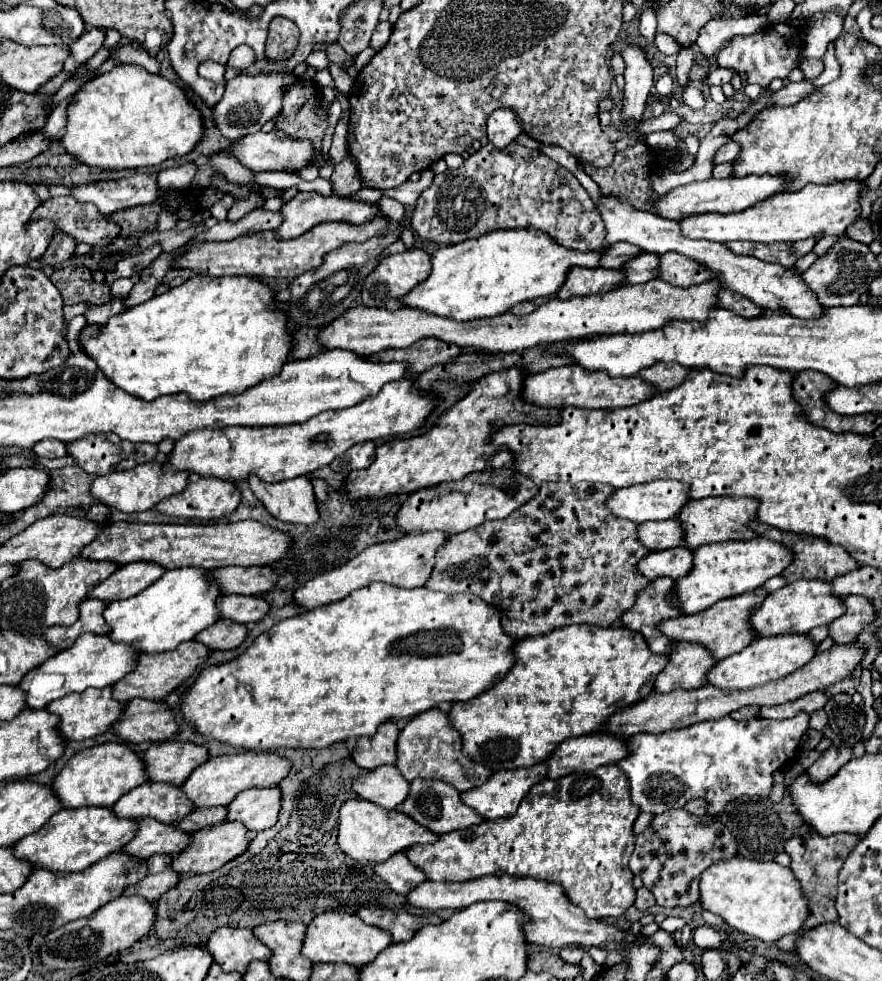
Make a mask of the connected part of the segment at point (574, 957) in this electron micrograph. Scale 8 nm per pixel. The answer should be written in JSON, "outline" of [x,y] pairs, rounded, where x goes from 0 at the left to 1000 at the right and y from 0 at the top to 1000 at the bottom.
{"outline":[[[644,963],[644,965],[639,965],[639,967],[635,969],[635,978],[642,980],[642,982],[651,982],[651,984],[658,982],[660,973],[662,973],[662,967],[655,965],[655,963]]]}

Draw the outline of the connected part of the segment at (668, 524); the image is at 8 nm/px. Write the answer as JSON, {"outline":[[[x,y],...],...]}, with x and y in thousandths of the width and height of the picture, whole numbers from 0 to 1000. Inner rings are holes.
{"outline":[[[766,529],[732,531],[732,533],[723,535],[723,549],[726,549],[726,554],[732,554],[732,558],[739,562],[778,556],[778,554],[773,554],[773,535]]]}

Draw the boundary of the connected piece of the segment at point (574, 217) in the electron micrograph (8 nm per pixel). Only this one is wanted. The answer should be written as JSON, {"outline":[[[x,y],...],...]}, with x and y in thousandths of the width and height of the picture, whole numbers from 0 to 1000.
{"outline":[[[580,144],[571,152],[556,150],[551,146],[544,154],[535,156],[519,172],[506,172],[503,176],[494,178],[490,189],[478,195],[478,199],[472,205],[472,211],[465,221],[465,233],[472,235],[478,244],[492,246],[499,250],[510,248],[524,248],[528,244],[544,242],[553,235],[562,233],[587,233],[587,231],[605,231],[615,233],[621,240],[626,240],[635,250],[658,256],[676,256],[685,250],[685,225],[680,223],[680,217],[664,197],[664,193],[655,187],[655,182],[628,166],[624,160],[619,160],[610,152],[599,152]]]}

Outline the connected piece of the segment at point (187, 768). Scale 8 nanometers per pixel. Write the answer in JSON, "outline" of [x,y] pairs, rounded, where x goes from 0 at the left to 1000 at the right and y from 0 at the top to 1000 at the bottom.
{"outline":[[[186,755],[172,759],[161,774],[166,776],[166,786],[170,796],[206,800],[215,788],[236,776],[236,764],[231,759]]]}

